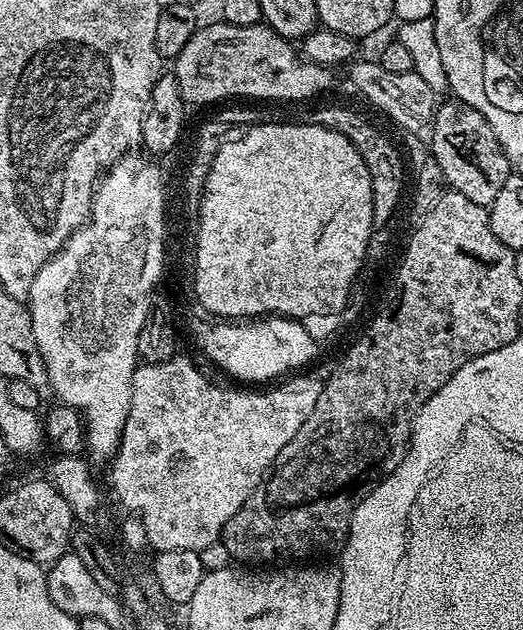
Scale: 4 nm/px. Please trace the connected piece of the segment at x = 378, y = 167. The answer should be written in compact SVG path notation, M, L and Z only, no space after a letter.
M318 108L314 112L312 120L315 124L344 134L344 138L348 138L352 142L352 146L356 146L356 150L364 158L372 178L372 210L375 225L389 225L390 222L386 216L391 220L395 219L395 215L390 213L390 208L397 212L400 208L394 200L397 200L399 204L402 204L404 200L404 192L399 190L398 180L404 184L408 180L408 172L402 169L402 160L398 157L393 142L380 129L373 128L354 108Z

